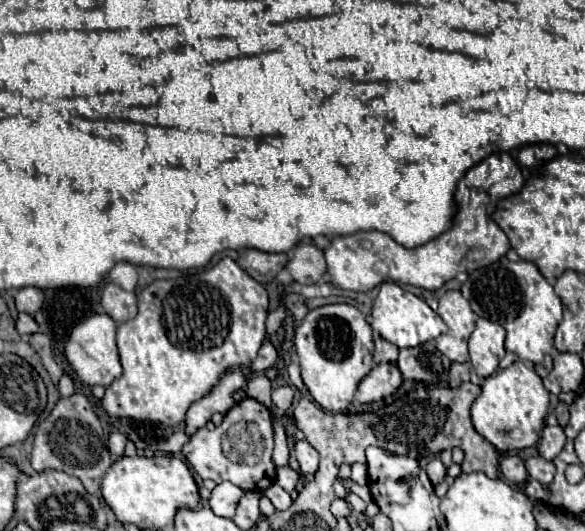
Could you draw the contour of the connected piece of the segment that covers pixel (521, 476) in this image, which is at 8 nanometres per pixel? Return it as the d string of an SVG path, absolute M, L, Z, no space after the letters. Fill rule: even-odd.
M505 456L501 460L501 474L511 484L525 484L529 478L525 462L519 456Z

